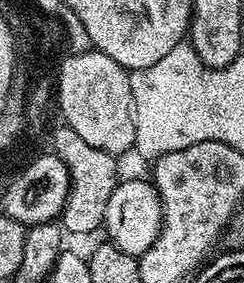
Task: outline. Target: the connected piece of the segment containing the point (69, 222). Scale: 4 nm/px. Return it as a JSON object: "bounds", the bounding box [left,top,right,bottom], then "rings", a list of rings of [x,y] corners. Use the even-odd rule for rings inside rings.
{"bounds":[50,125,121,236],"rings":[[[60,125],[50,135],[51,150],[66,165],[70,177],[70,189],[66,197],[66,205],[62,216],[62,226],[69,236],[88,235],[91,231],[100,231],[104,226],[106,205],[110,205],[110,193],[114,193],[116,184],[121,178],[116,168],[117,156],[106,153],[102,149],[94,149],[94,145],[82,141],[74,129]]]}

